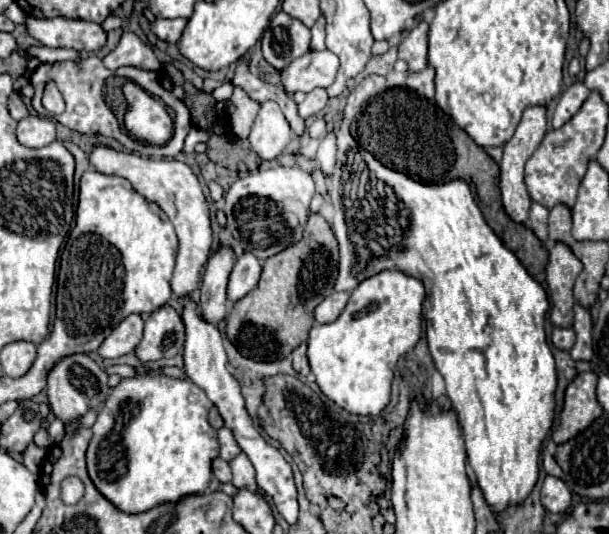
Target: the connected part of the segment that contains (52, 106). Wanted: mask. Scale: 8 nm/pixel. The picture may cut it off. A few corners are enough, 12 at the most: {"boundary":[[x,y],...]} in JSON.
{"boundary":[[53,82],[45,86],[42,106],[64,112],[64,98]]}

